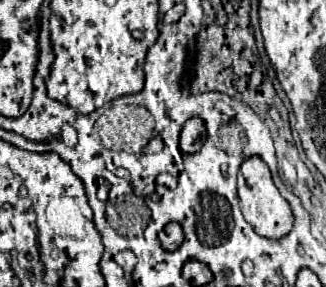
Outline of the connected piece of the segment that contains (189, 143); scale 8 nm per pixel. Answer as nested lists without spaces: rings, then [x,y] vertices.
[[[189,119],[181,129],[179,149],[183,153],[197,153],[205,143],[205,123],[201,119]]]

